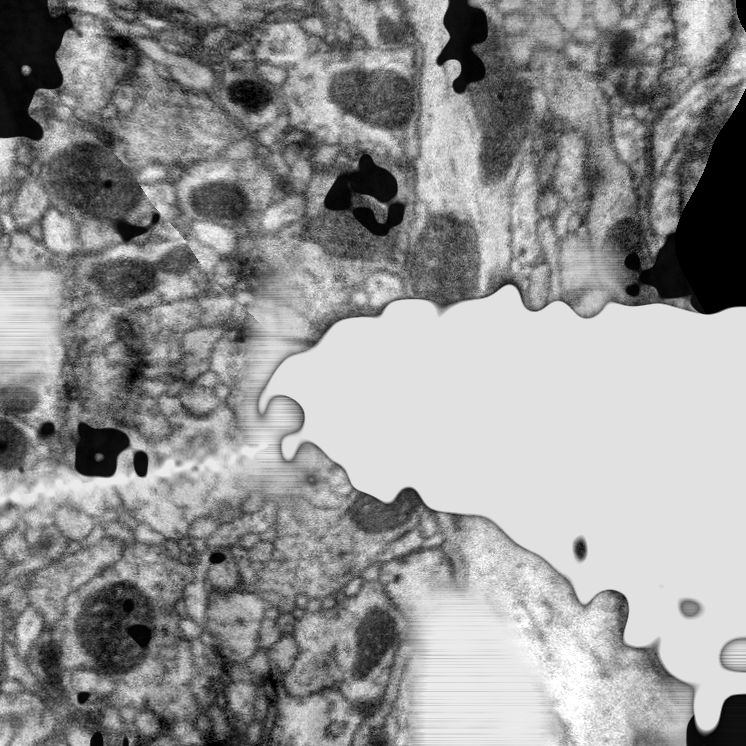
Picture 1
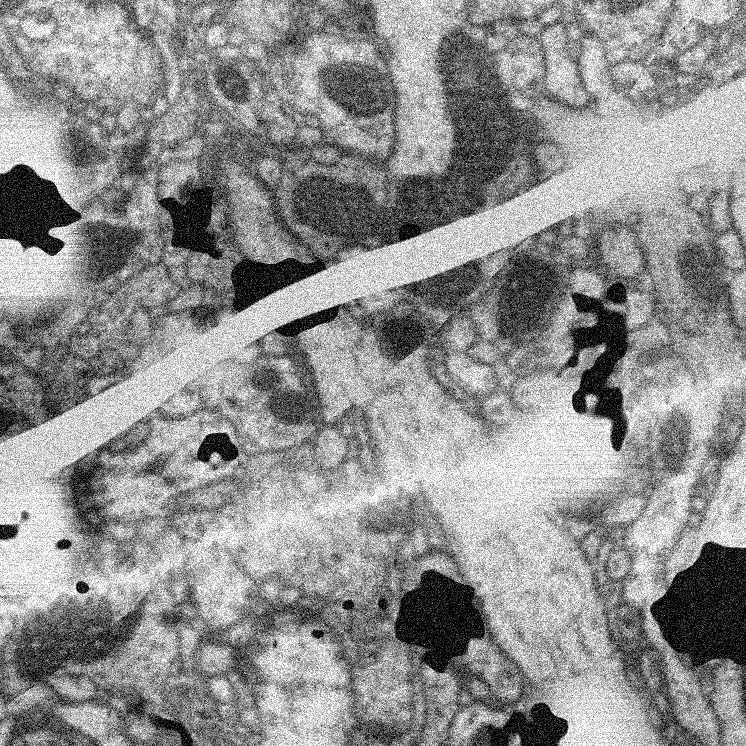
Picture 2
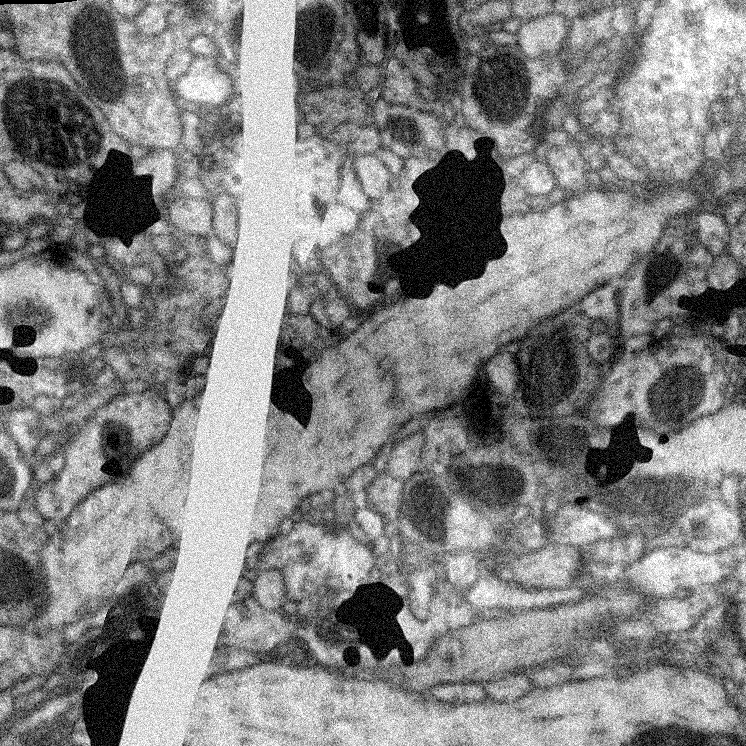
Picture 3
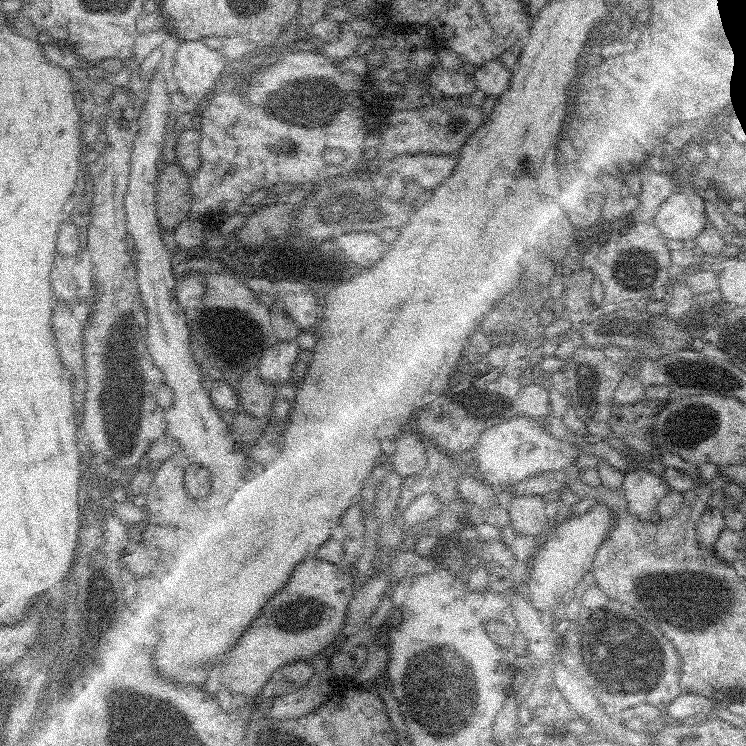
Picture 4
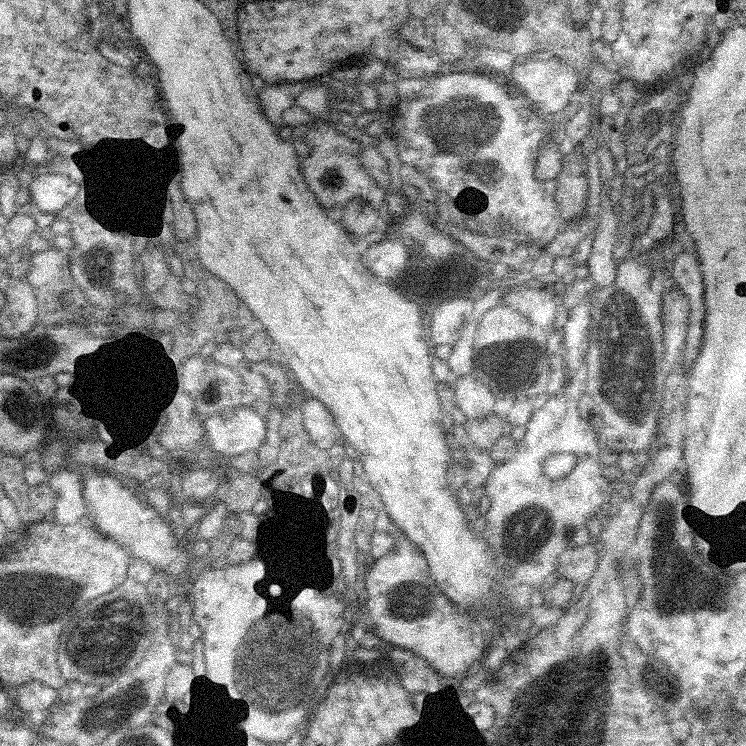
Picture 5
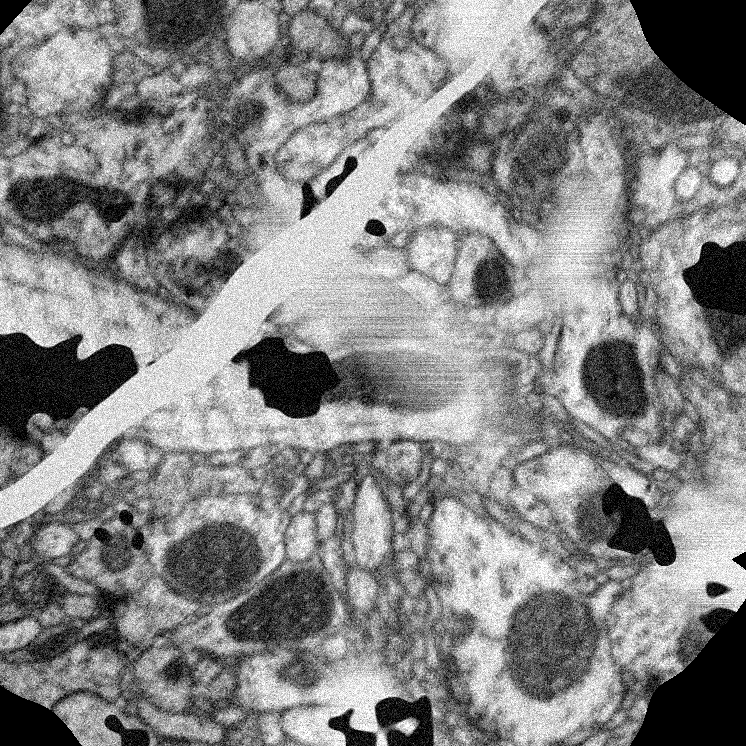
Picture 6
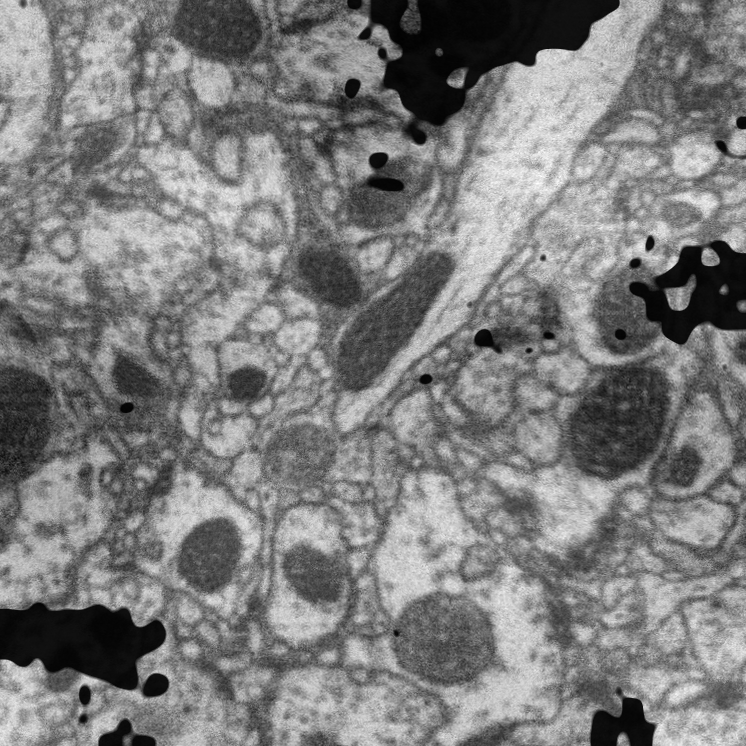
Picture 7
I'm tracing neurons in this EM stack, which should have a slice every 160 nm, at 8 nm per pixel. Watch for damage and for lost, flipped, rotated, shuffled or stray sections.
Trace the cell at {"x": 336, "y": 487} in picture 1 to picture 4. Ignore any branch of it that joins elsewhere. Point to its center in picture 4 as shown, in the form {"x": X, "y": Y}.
{"x": 408, "y": 459}

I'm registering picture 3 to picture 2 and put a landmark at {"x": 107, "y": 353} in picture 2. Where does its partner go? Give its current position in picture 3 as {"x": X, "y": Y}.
{"x": 399, "y": 115}

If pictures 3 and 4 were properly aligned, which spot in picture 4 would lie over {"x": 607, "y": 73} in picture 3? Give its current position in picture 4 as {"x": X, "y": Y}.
{"x": 634, "y": 166}

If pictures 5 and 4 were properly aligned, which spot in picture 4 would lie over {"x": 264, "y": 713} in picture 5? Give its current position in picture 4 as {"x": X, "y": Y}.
{"x": 450, "y": 734}

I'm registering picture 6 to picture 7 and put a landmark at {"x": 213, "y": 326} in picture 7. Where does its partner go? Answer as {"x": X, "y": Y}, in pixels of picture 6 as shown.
{"x": 461, "y": 218}

